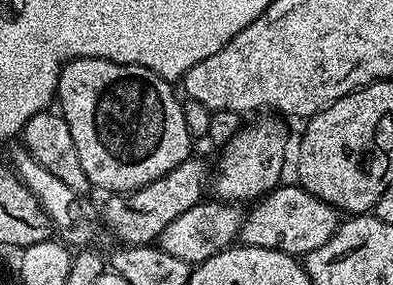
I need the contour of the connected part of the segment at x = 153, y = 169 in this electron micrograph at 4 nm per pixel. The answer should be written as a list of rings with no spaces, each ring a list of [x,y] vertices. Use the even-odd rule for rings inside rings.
[[[74,59],[63,64],[60,73],[60,82],[58,84],[58,103],[60,99],[59,110],[62,112],[68,128],[70,137],[74,141],[74,149],[78,153],[78,161],[86,173],[89,184],[93,188],[101,187],[104,191],[124,191],[120,193],[131,193],[145,187],[147,183],[154,182],[155,179],[161,179],[167,171],[172,171],[179,163],[189,158],[194,142],[194,136],[188,131],[186,118],[183,117],[181,100],[176,100],[176,95],[172,92],[173,84],[165,79],[163,75],[155,75],[149,67],[138,67],[126,63],[113,63],[111,59]]]

